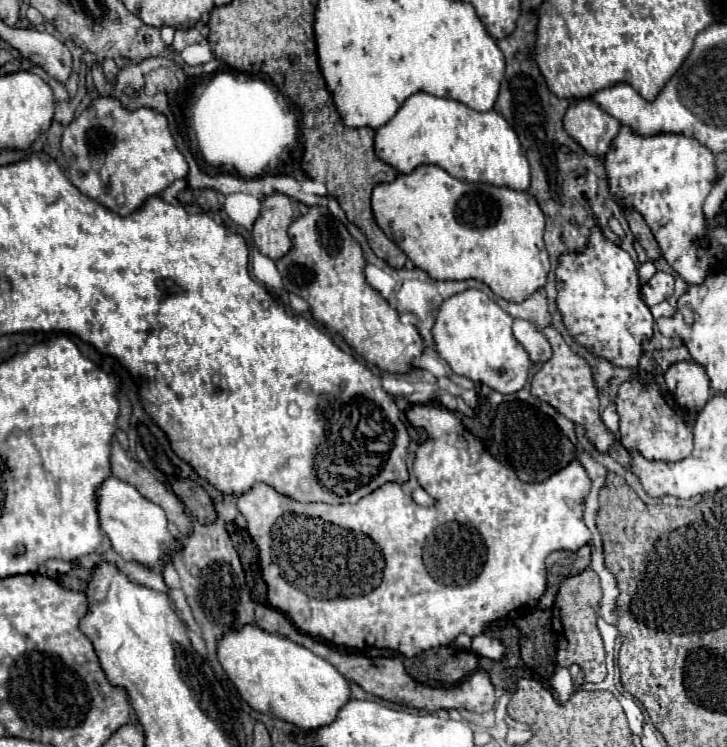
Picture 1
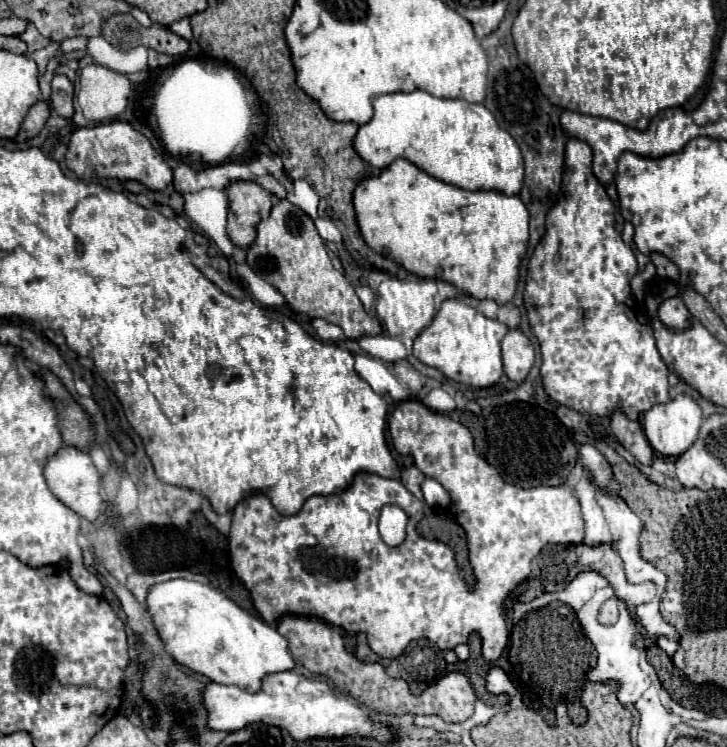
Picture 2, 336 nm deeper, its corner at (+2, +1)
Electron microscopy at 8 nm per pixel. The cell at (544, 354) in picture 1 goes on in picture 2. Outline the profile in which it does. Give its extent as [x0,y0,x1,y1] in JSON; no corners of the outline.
[502,330,534,382]

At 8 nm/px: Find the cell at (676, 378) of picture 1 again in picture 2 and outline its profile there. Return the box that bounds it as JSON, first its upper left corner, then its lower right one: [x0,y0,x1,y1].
[644,394,702,456]

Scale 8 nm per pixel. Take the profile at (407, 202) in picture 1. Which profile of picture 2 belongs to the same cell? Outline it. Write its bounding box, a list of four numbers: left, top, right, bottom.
[354,158,528,304]

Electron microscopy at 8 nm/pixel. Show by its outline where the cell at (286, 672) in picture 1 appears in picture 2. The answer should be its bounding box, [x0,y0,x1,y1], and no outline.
[148,580,294,692]

